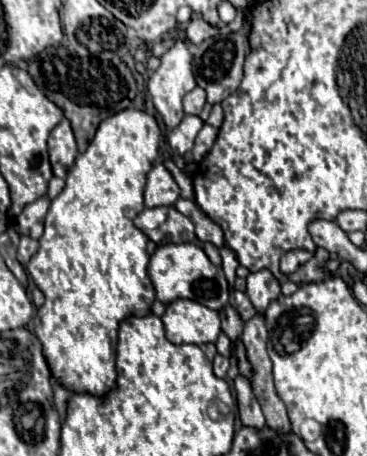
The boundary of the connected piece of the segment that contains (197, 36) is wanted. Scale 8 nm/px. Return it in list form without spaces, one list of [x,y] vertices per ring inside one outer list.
[[[192,16],[188,28],[186,28],[186,36],[192,44],[200,44],[202,40],[210,38],[212,36],[212,26],[206,24],[200,16]]]

